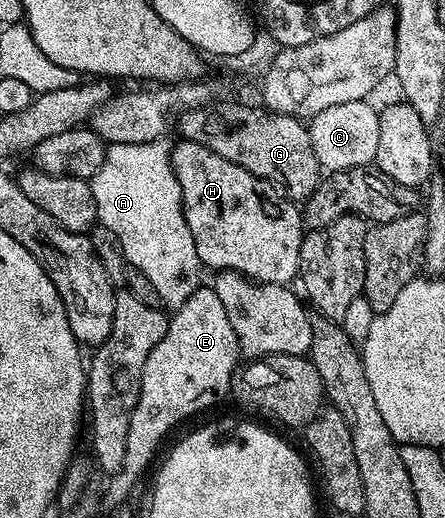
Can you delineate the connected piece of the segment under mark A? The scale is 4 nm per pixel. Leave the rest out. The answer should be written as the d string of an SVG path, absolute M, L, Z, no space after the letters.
M165 140L109 146L91 185L97 222L115 232L126 263L149 281L150 288L166 302L164 305L176 308L202 285L203 267L183 216L181 189L179 180L175 180L170 153L170 143Z

